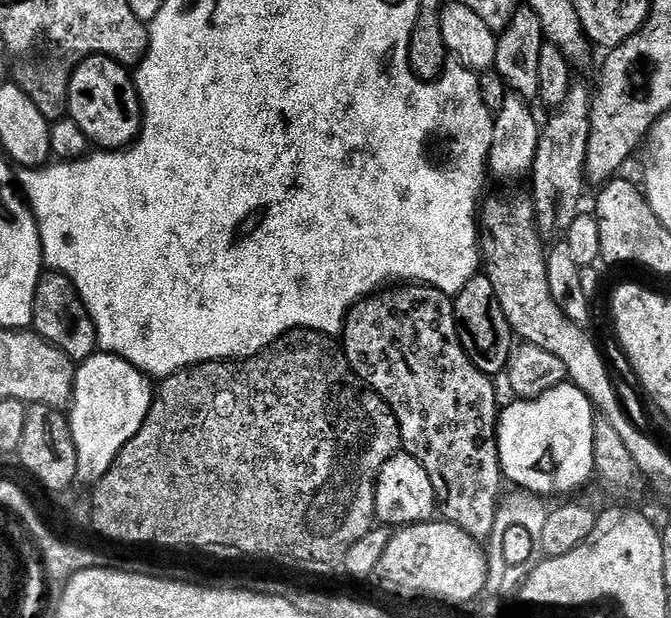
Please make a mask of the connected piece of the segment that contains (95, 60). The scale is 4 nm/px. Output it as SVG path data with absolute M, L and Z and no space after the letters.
M89 56L88 59L81 60L68 83L68 116L74 122L78 122L78 126L82 126L93 145L104 150L127 149L139 136L142 127L140 95L136 92L133 73L110 56Z

